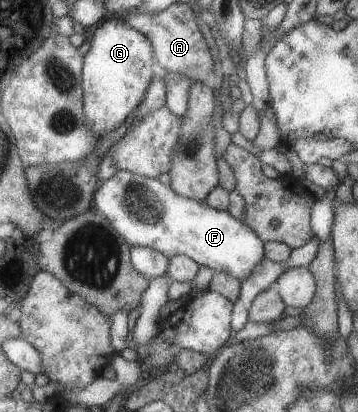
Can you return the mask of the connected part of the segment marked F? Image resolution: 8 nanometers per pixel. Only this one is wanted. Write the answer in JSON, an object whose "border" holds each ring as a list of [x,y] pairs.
{"border":[[[116,170],[112,177],[98,184],[92,206],[104,215],[113,230],[124,238],[128,247],[150,247],[168,257],[182,255],[198,266],[206,266],[213,272],[225,273],[238,282],[246,280],[263,261],[264,242],[252,232],[252,229],[240,220],[233,219],[226,210],[216,210],[204,201],[198,202],[177,195],[172,191],[171,185],[166,186],[158,179],[138,176],[126,170]]]}

